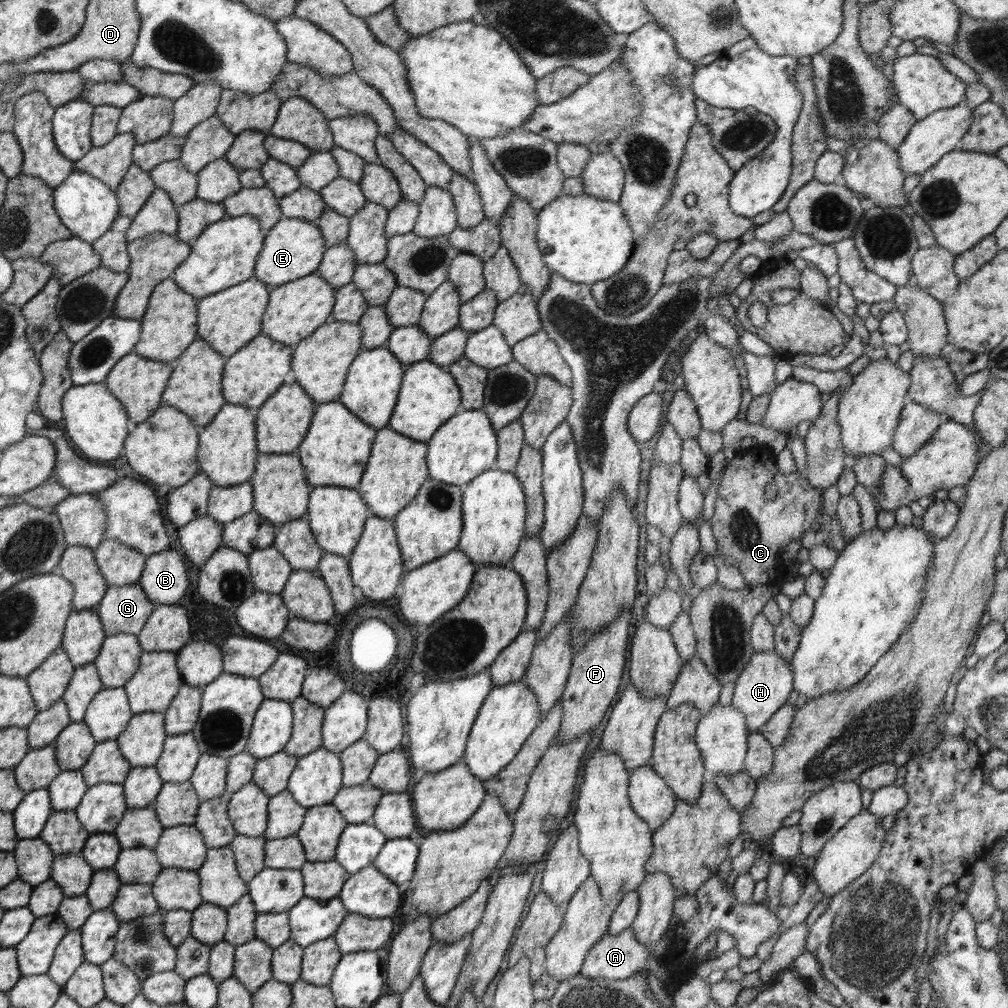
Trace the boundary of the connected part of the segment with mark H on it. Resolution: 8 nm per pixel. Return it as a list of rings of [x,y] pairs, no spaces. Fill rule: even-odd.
[[[775,650],[755,651],[735,682],[731,705],[744,714],[745,723],[750,732],[759,732],[770,720],[770,716],[787,704],[790,693],[794,691],[793,682],[794,675],[791,666]]]

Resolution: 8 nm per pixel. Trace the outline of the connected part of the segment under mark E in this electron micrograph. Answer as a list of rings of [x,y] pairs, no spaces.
[[[283,217],[265,235],[262,250],[255,262],[253,277],[273,288],[313,274],[327,247],[322,231],[314,222]]]

